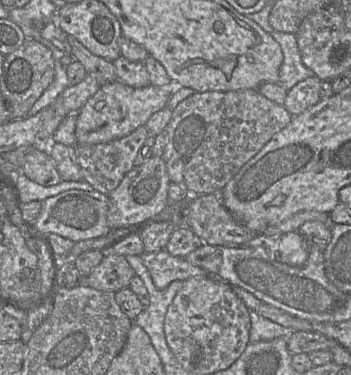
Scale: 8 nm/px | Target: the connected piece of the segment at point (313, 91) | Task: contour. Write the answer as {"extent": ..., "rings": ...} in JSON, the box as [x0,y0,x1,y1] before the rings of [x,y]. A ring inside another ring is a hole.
{"extent":[285,75,322,116],"rings":[[[316,75],[310,76],[297,83],[287,91],[285,108],[292,116],[302,114],[307,109],[317,104],[321,99],[322,80]]]}

